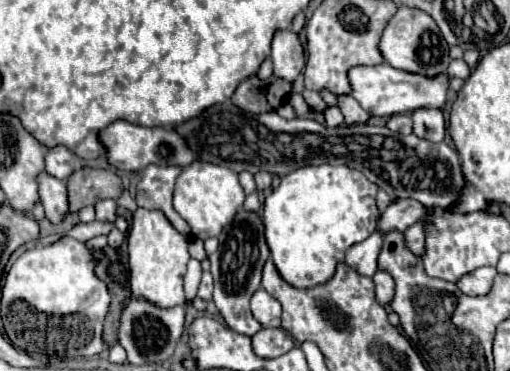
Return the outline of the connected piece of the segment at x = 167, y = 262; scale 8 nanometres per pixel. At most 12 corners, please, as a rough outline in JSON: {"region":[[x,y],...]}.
{"region":[[138,209],[128,231],[132,297],[184,305],[188,241]]}

